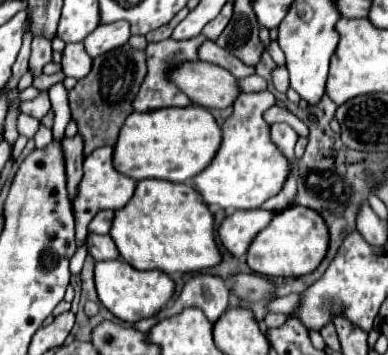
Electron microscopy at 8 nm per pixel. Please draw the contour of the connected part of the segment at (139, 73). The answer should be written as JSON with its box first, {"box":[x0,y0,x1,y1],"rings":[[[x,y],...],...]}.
{"box":[69,44,145,154],"rings":[[[123,44],[95,58],[91,72],[81,78],[73,90],[69,90],[69,108],[73,120],[79,124],[79,134],[85,138],[85,154],[93,152],[99,146],[115,146],[119,128],[133,112],[133,98],[137,96],[145,74],[145,52]]]}

